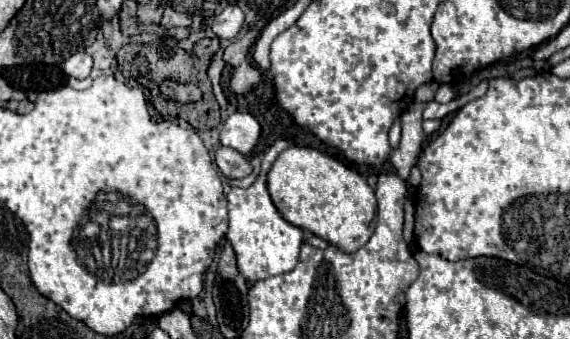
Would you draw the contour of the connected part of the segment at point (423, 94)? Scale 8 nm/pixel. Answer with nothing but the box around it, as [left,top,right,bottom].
[414,82,440,102]

